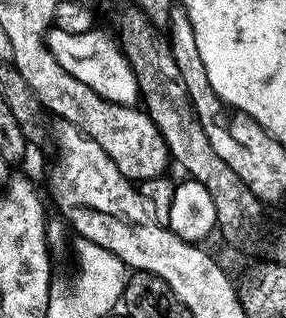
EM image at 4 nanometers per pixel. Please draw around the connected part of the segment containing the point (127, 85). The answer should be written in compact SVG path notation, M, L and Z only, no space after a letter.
M53 26L47 32L47 49L66 73L77 78L79 82L84 82L99 96L113 104L134 107L140 99L136 76L128 66L127 58L116 39L99 31L100 29L94 28L85 34L68 34L65 30Z

